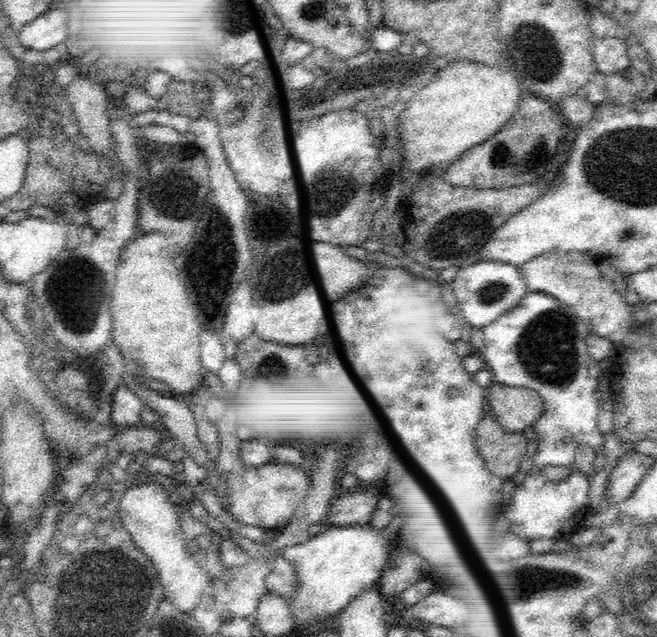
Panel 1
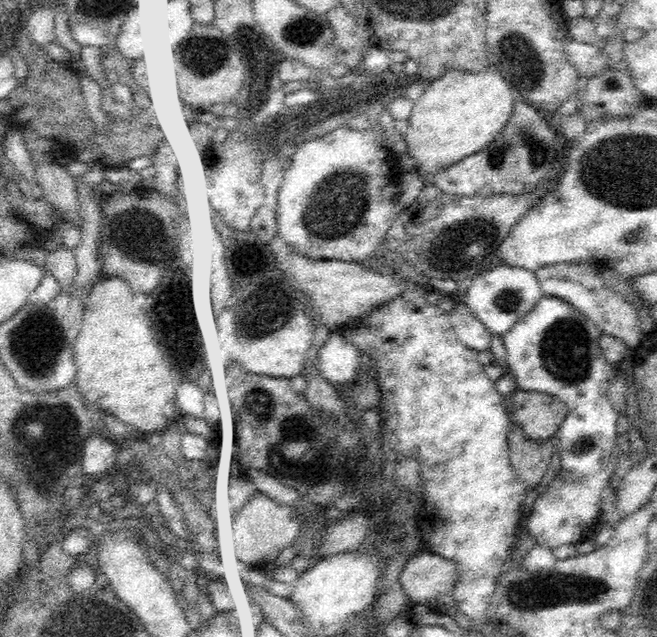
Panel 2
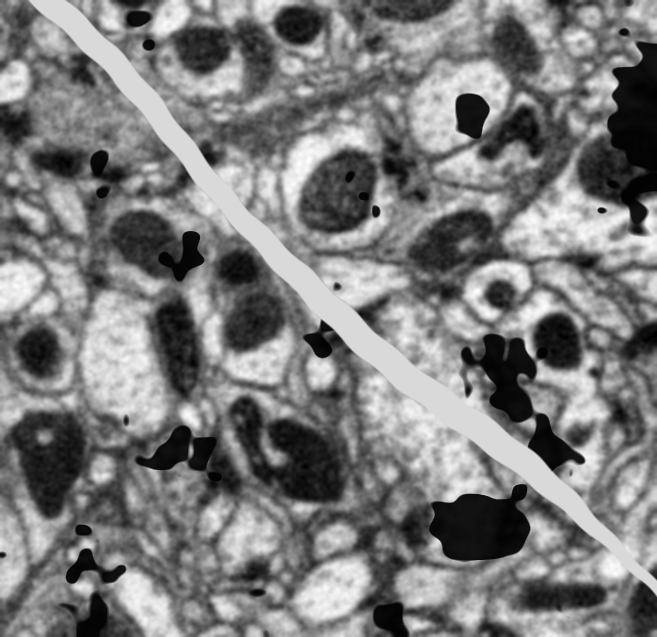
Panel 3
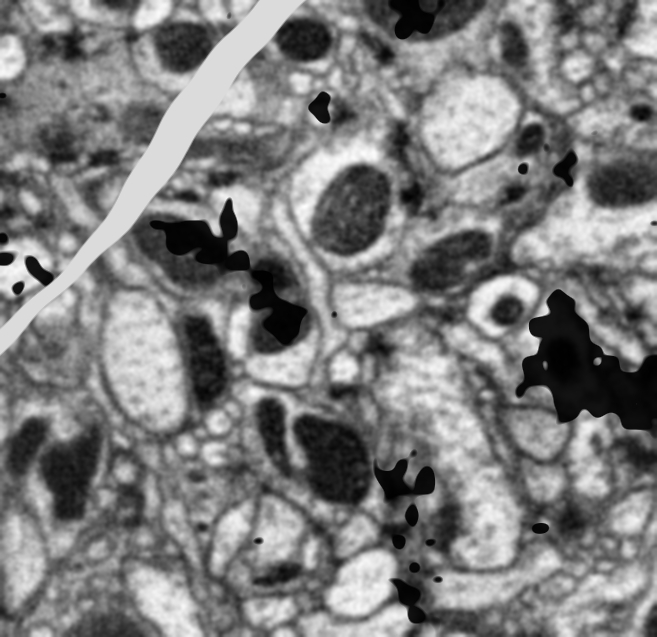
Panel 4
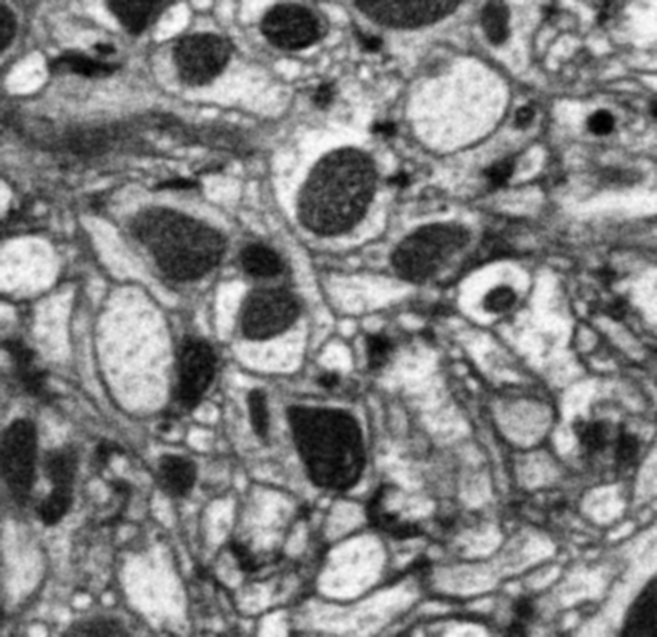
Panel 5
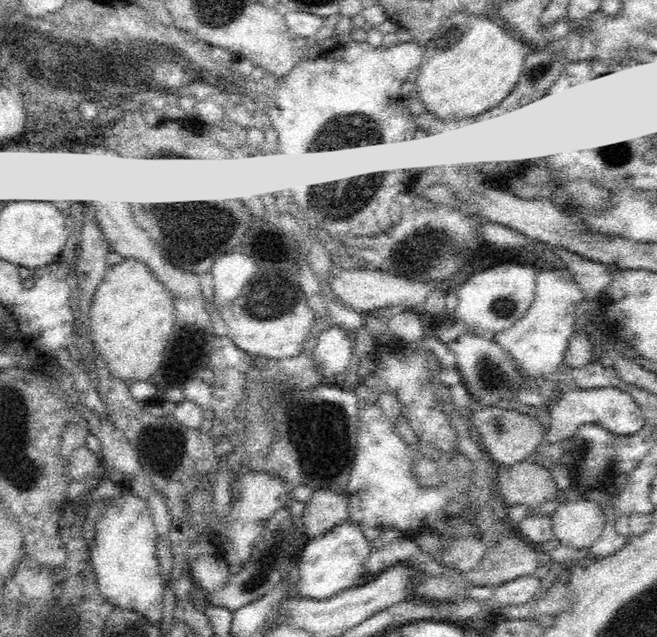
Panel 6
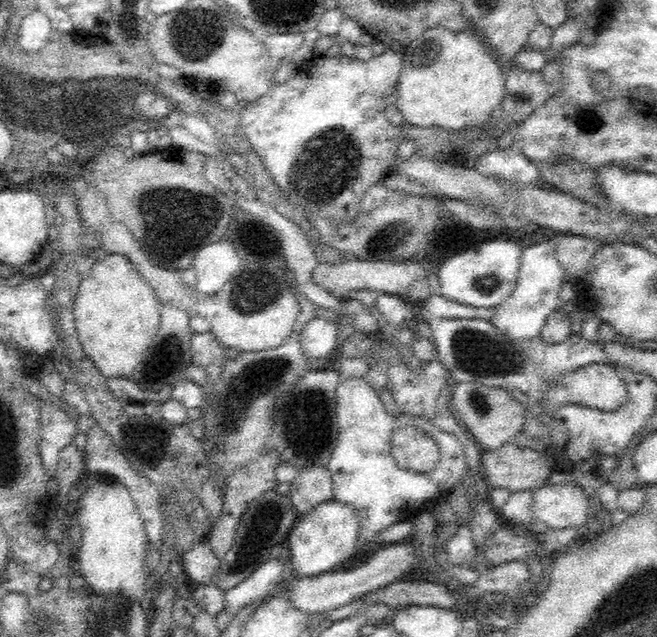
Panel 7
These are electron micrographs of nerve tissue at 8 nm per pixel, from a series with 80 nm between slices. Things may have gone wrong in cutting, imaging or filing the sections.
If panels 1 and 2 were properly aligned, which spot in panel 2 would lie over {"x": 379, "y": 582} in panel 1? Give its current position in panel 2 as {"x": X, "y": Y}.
{"x": 363, "y": 616}

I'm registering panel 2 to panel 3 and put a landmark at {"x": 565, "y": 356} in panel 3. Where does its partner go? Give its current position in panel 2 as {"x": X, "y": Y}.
{"x": 574, "y": 364}

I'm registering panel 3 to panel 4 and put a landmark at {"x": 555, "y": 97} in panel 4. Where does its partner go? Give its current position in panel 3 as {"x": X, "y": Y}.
{"x": 551, "y": 72}

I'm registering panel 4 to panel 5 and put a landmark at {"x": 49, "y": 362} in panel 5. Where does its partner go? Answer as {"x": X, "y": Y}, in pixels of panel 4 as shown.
{"x": 57, "y": 369}

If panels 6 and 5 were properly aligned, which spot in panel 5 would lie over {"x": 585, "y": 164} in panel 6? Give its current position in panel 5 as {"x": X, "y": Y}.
{"x": 573, "y": 139}

